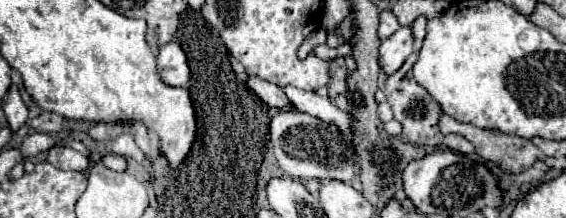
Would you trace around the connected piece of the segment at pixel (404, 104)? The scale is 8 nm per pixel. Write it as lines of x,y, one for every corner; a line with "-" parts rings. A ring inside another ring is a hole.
416,43
416,51
406,59
406,63
388,77
386,81
386,101
390,103
392,111
394,111
394,119
398,119
402,123
402,137
414,145
426,145
426,147
438,147
442,145
442,133
438,129
438,117
442,113
442,109
438,107
438,103
426,93
426,89
422,89
414,77
412,77
412,65
416,63
416,55
418,55
418,47
420,43

